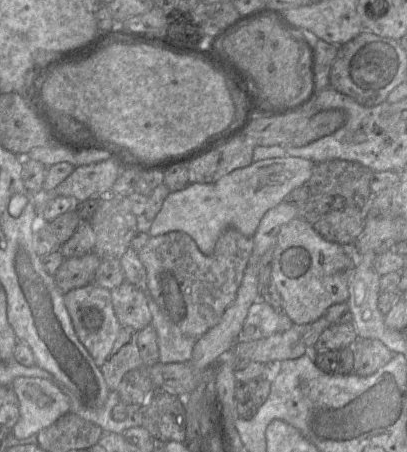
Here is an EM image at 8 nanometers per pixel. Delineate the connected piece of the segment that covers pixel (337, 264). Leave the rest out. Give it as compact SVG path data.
M297 217L280 229L274 246L271 282L283 300L283 312L293 324L317 321L332 305L348 302L349 283L356 267L351 248L326 241L313 225Z

